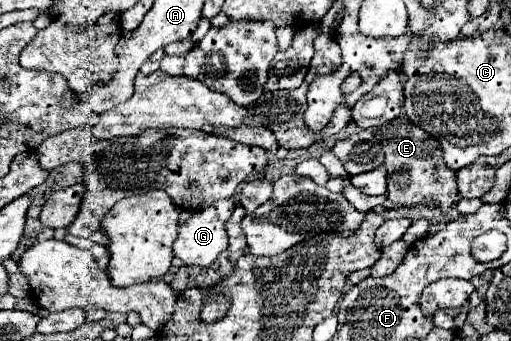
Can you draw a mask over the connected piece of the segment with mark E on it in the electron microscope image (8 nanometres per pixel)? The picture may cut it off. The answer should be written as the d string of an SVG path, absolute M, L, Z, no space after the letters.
M404 113L394 121L380 127L380 143L386 159L384 167L388 173L388 199L398 207L434 205L448 213L458 203L456 171L448 169L442 159L442 147L424 129L416 127Z

